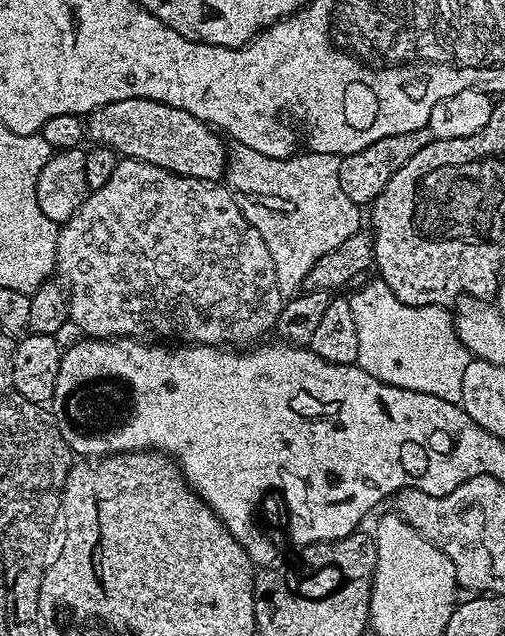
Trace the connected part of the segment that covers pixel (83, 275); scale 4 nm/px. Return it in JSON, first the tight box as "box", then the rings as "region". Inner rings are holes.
{"box":[57,158,284,346],"region":[[[129,158],[119,159],[117,166],[112,170],[112,178],[108,178],[108,182],[104,182],[104,186],[100,186],[100,190],[90,192],[85,202],[78,207],[78,212],[72,214],[72,218],[67,224],[61,225],[58,234],[58,263],[57,271],[62,272],[61,279],[64,281],[65,287],[68,289],[68,320],[71,325],[75,324],[79,328],[81,335],[86,338],[150,338],[146,336],[163,336],[166,342],[185,342],[191,344],[212,344],[215,346],[250,346],[255,342],[261,341],[266,331],[273,329],[278,322],[278,315],[282,313],[284,297],[278,279],[276,278],[276,266],[272,266],[272,254],[268,254],[268,246],[264,246],[264,238],[260,238],[260,230],[256,230],[256,226],[252,226],[248,222],[248,218],[244,218],[244,214],[240,210],[240,206],[236,206],[234,201],[234,193],[226,187],[225,183],[217,180],[201,180],[200,178],[192,178],[191,176],[181,176],[175,172],[149,164],[143,160],[131,160]]]}

